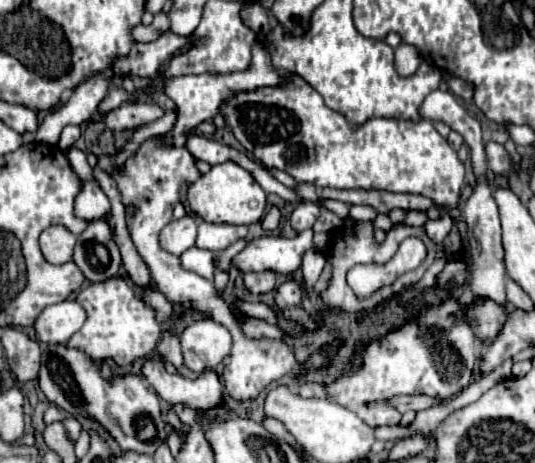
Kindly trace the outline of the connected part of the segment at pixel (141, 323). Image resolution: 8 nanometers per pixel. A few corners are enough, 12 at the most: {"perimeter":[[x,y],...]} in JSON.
{"perimeter":[[128,280],[80,290],[86,324],[66,342],[128,366],[162,326]]}

